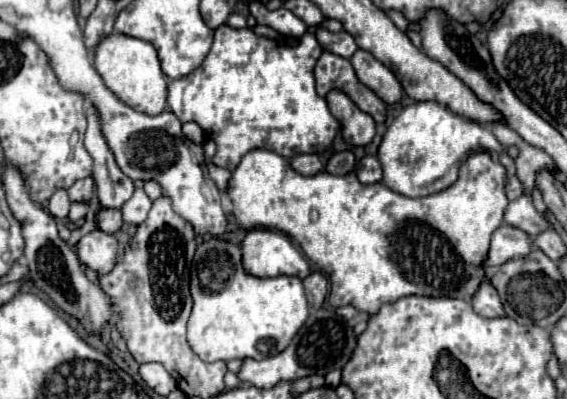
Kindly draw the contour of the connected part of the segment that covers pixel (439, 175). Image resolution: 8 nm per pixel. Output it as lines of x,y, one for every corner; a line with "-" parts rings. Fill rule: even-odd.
435,101
413,103
405,107
387,127
377,155
383,167
383,183
387,187
405,197
427,197
453,185
457,181
461,163
471,153
479,151
497,153
495,161
507,169
507,185
505,185
507,197
509,199
521,197
523,187
515,177
515,163
503,151
501,143
495,139
491,129
477,121
465,119

